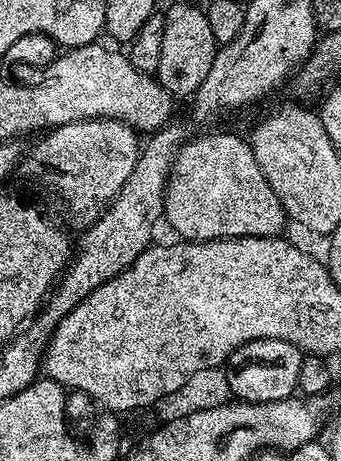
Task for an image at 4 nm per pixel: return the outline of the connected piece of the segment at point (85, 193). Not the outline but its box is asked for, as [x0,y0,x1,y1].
[23,119,142,223]

